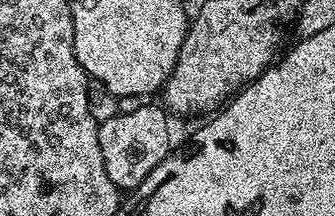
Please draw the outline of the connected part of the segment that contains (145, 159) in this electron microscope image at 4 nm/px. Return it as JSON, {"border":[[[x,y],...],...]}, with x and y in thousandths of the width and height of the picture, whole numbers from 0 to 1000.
{"border":[[[445,477],[400,481],[409,486],[400,505],[385,505],[376,523],[349,523],[340,542],[319,546],[316,560],[304,556],[290,588],[296,699],[307,699],[307,773],[319,773],[319,815],[331,824],[331,847],[343,847],[364,884],[409,875],[415,847],[427,847],[427,829],[439,829],[439,810],[451,810],[451,792],[463,792],[463,773],[475,773],[475,755],[487,755],[487,736],[499,736],[510,704],[507,528],[478,481],[469,481],[472,491],[433,481]]]}

